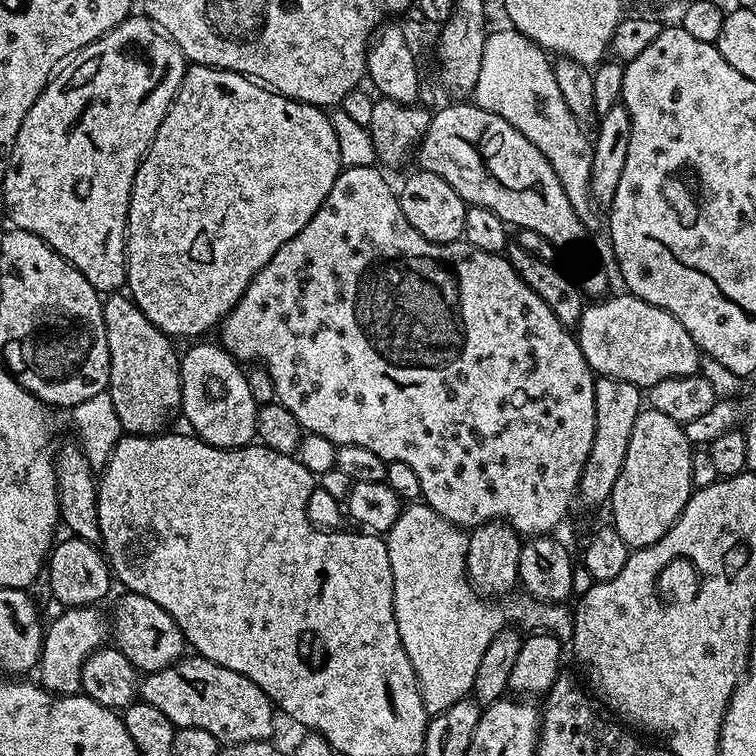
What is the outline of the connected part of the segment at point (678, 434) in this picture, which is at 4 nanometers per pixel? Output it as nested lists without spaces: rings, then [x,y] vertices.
[[[645,407],[634,422],[634,430],[630,430],[630,446],[626,446],[626,462],[622,462],[622,470],[618,474],[618,482],[614,482],[614,490],[610,501],[612,508],[611,527],[622,534],[629,549],[645,548],[658,542],[674,526],[674,522],[682,514],[686,502],[694,491],[690,478],[690,458],[694,446],[687,440],[681,421],[675,416],[667,417],[650,407]]]

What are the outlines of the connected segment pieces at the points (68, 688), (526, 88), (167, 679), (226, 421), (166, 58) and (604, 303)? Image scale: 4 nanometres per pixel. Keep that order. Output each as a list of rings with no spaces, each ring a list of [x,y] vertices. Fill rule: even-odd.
[[[96,606],[64,608],[61,616],[47,625],[38,665],[38,683],[53,696],[75,696],[80,692],[82,666],[86,658],[109,639],[110,624],[100,610]]]
[[[503,27],[485,35],[482,70],[478,70],[474,103],[482,110],[490,110],[490,114],[498,114],[498,118],[506,118],[514,130],[530,138],[530,142],[542,150],[546,162],[550,162],[554,174],[558,174],[558,182],[562,182],[570,206],[574,206],[580,217],[587,217],[593,141],[584,137],[581,121],[570,114],[566,101],[562,99],[549,53],[517,28]]]
[[[188,654],[162,670],[147,673],[139,681],[138,696],[143,703],[162,710],[162,714],[166,714],[166,718],[170,718],[170,722],[177,728],[206,730],[214,734],[214,738],[224,746],[268,740],[276,724],[277,713],[272,699],[261,688],[254,686],[250,678],[242,678],[242,674],[234,674],[234,670],[226,670],[226,666],[218,666],[218,662],[210,662],[205,656]]]
[[[196,342],[192,349],[180,358],[180,406],[193,433],[215,448],[244,448],[257,439],[256,409],[258,407],[254,394],[250,394],[248,373],[223,347]]]
[[[140,14],[129,15],[117,26],[108,31],[102,38],[98,38],[92,44],[87,44],[81,52],[77,52],[53,75],[48,85],[42,90],[38,102],[30,106],[26,118],[22,118],[22,126],[16,135],[8,157],[8,168],[2,173],[4,180],[4,204],[8,207],[8,216],[15,227],[26,230],[38,238],[45,240],[61,256],[66,258],[79,270],[101,294],[112,294],[123,289],[126,284],[126,261],[124,258],[124,245],[128,238],[128,207],[130,206],[130,194],[132,183],[136,177],[138,166],[143,162],[144,155],[148,153],[148,147],[152,145],[152,139],[156,136],[158,126],[162,126],[162,118],[172,105],[176,92],[184,77],[186,61],[182,50],[173,42],[171,36],[164,35],[151,20]]]
[[[631,294],[623,295],[597,299],[580,315],[574,335],[593,373],[630,382],[641,390],[653,388],[664,379],[697,375],[702,353],[686,326],[665,308],[650,306],[650,302]]]

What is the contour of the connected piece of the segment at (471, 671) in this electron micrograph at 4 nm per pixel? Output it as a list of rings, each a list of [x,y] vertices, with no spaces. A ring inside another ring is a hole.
[[[409,503],[401,511],[398,522],[390,526],[386,543],[390,570],[394,574],[398,638],[402,638],[406,658],[410,658],[410,666],[414,666],[429,717],[450,710],[454,702],[471,693],[482,654],[486,654],[499,632],[509,626],[549,632],[562,642],[571,641],[574,612],[567,603],[545,602],[527,594],[500,599],[479,596],[466,574],[468,532],[442,518],[430,505]]]

